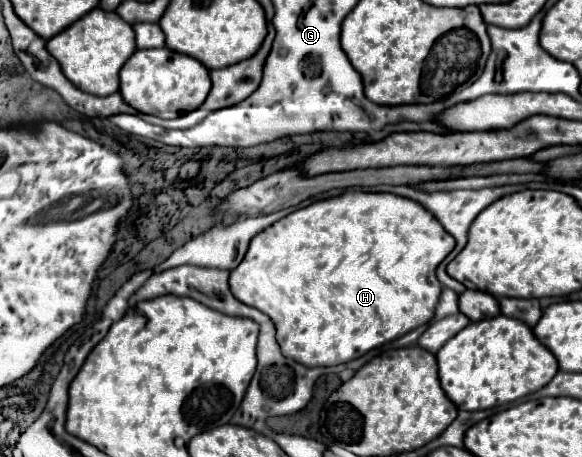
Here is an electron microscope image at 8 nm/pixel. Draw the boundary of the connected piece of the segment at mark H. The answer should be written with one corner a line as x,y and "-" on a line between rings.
353,190
353,192
345,192
341,196
335,196
335,198
313,202
307,208
295,210
289,216
275,222
273,226
259,232
251,240
243,262
231,272
229,286
231,286
231,292
237,300
241,300
247,306
259,308
261,312
265,312
273,320
273,324
277,328
277,342
281,346
281,352
287,358
297,360
299,364
305,364
309,368
337,366
337,364
345,364
349,360
355,360
355,358
367,354
369,350
379,348
379,346
407,334
409,330
415,330
421,324
427,324
433,318
435,306
437,306
439,296
441,296
441,282
437,280
435,270
445,260
445,256
453,250
453,246
455,246
453,236
449,236
441,228
437,218
427,208
421,208
421,204
417,204
415,200
409,200
409,198
403,198
397,194
389,194
389,192
359,192
359,190
355,192

